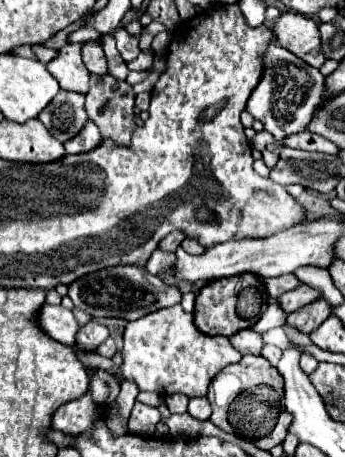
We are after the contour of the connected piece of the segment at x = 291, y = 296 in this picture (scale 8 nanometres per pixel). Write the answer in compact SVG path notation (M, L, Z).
M300 284L300 286L296 286L294 290L282 294L282 296L278 298L278 302L282 304L284 312L290 314L292 310L298 310L298 308L306 306L308 302L314 302L314 300L318 300L318 298L322 298L322 296L324 296L322 290L312 288L312 286L308 286L308 284Z

